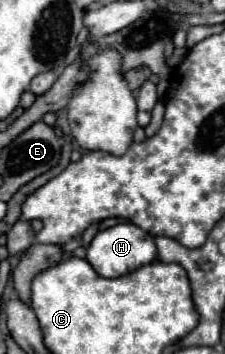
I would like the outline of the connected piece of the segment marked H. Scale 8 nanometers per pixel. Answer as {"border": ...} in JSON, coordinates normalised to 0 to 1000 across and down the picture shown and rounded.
{"border":[[[582,627],[520,633],[520,638],[493,638],[476,650],[431,655],[387,701],[396,746],[413,751],[413,763],[440,780],[467,780],[467,785],[556,780],[556,768],[591,768],[591,763],[627,757],[627,746],[671,746],[671,740],[689,740],[689,729],[698,729],[689,672]]]}

